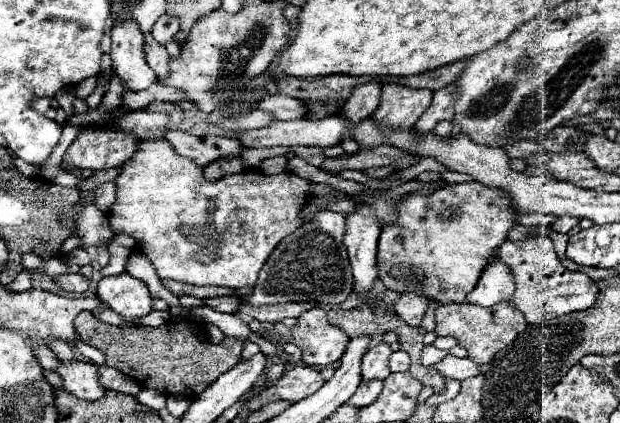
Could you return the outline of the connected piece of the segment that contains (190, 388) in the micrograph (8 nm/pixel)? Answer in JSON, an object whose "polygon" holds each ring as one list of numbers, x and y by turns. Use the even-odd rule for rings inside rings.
{"polygon":[[81,311,75,319,77,335,83,343,101,349,107,355,107,365,129,375,141,387,157,389,163,395,185,395,195,399,221,373,229,371,241,355,243,341,225,337,221,343,211,343,205,327,197,329,187,321,161,327,115,327,99,321,89,311]]}

